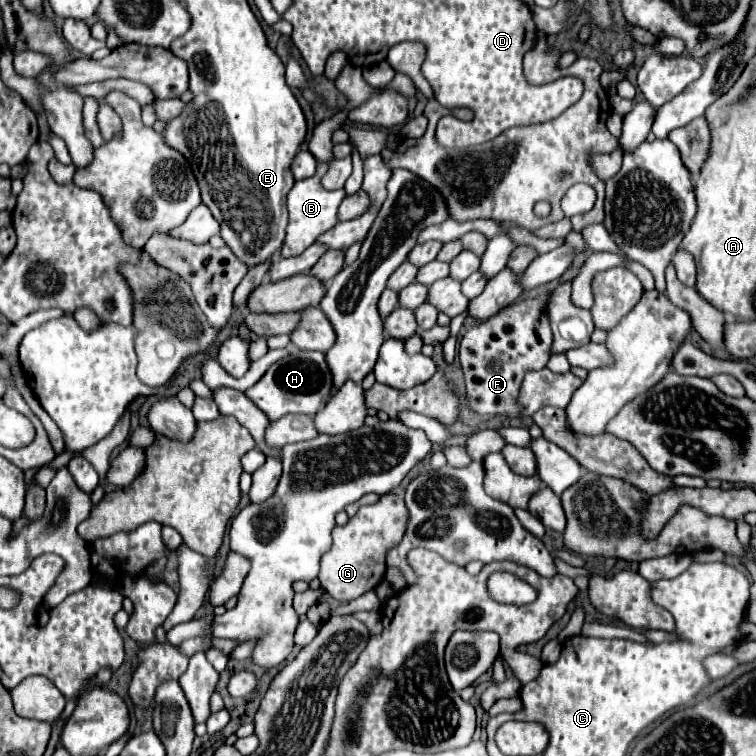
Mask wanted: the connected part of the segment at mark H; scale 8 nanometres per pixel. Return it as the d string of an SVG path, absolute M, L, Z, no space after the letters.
M294 349L288 357L276 361L262 375L262 379L246 391L246 397L252 399L268 415L270 421L276 421L288 413L316 415L316 411L320 411L320 407L330 397L332 387L332 373L324 353Z

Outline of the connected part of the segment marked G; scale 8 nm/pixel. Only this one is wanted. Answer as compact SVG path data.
M388 493L382 495L374 505L360 507L358 513L344 527L334 527L332 531L334 545L328 553L322 555L318 575L326 593L336 601L348 603L364 595L366 591L372 591L384 579L386 551L402 539L406 519L408 509L404 505L404 499L398 493Z

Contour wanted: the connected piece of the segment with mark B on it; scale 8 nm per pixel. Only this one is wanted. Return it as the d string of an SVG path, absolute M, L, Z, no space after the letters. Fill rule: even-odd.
M318 163L316 173L308 179L296 181L292 191L288 193L288 213L290 213L290 221L286 227L286 241L282 247L282 257L296 257L302 255L304 249L308 249L322 233L326 233L328 229L332 229L338 223L338 207L342 203L342 199L346 197L344 189L338 191L326 191L320 185L322 175L326 173L328 163Z

